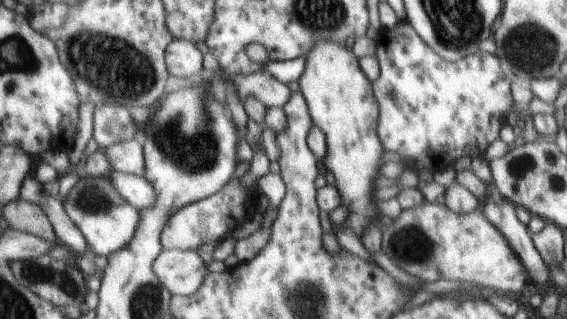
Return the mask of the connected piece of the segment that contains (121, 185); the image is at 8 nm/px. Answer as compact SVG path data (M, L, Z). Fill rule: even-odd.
M113 171L110 175L113 186L119 191L119 197L137 210L150 209L156 201L153 187L143 176Z

